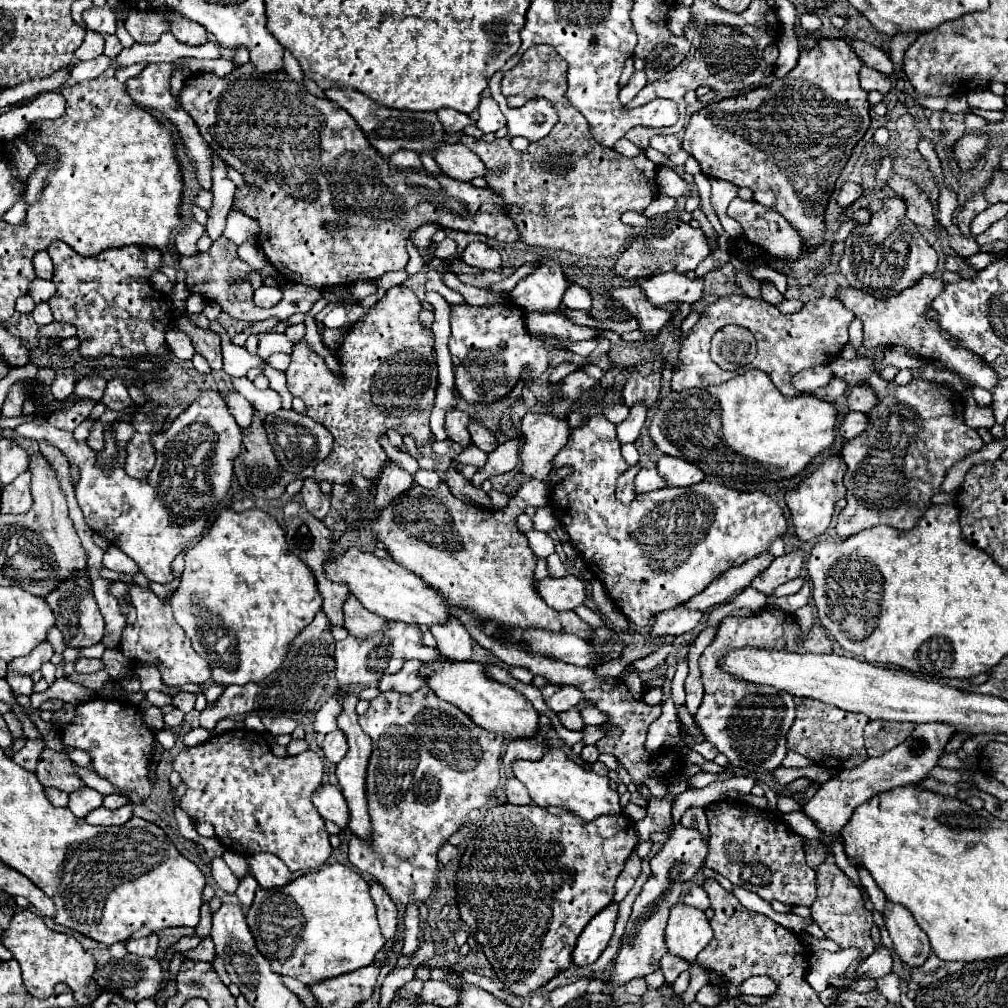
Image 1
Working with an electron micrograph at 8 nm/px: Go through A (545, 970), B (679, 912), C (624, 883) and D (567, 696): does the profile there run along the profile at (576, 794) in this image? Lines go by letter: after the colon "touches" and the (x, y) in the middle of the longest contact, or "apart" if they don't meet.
A: touches (594, 819)
B: apart
C: apart
D: apart

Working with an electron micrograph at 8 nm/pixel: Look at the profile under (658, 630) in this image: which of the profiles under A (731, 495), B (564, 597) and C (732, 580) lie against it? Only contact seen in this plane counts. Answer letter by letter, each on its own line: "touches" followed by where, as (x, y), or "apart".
A: touches (665, 609)
B: apart
C: touches (693, 608)

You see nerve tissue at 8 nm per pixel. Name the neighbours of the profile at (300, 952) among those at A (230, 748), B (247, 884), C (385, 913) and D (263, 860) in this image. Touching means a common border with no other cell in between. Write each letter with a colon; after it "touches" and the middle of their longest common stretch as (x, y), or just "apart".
A: touches (317, 868)
B: touches (253, 898)
C: touches (376, 917)
D: touches (275, 887)

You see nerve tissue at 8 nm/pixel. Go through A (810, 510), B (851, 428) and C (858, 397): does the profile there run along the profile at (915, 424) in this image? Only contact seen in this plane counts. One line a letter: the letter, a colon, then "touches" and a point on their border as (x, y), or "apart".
A: touches (845, 474)
B: touches (862, 431)
C: touches (873, 393)

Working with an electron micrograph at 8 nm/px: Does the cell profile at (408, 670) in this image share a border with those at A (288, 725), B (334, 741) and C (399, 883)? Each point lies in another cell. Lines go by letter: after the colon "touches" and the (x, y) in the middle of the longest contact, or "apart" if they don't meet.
A: apart
B: apart
C: touches (403, 693)

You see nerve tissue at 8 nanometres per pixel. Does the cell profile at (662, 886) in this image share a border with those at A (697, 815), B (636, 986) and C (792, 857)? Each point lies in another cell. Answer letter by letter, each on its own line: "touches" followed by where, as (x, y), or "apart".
A: touches (694, 828)
B: touches (633, 978)
C: touches (707, 850)

